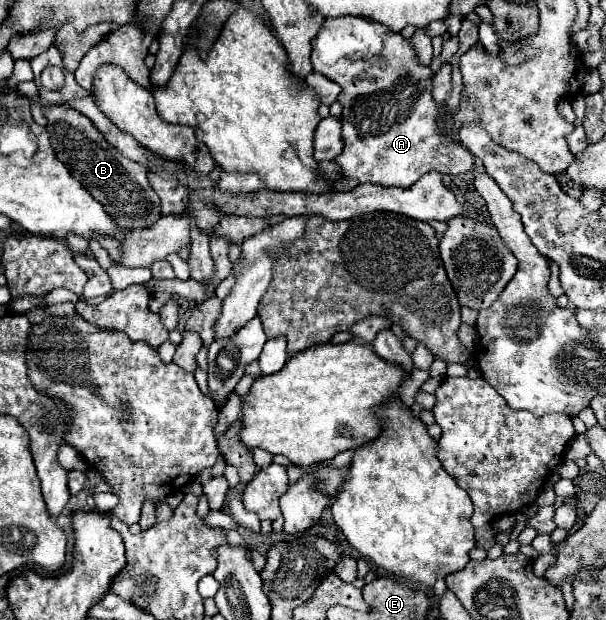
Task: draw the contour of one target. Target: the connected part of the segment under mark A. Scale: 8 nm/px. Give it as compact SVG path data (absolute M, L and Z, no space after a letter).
M329 17L313 39L311 63L315 73L325 75L341 87L337 101L343 107L341 123L345 147L333 161L341 167L343 177L357 179L359 183L407 189L429 171L437 171L441 175L461 175L473 167L473 155L461 143L439 131L439 107L431 97L433 71L431 67L419 63L417 51L401 33L365 17Z

